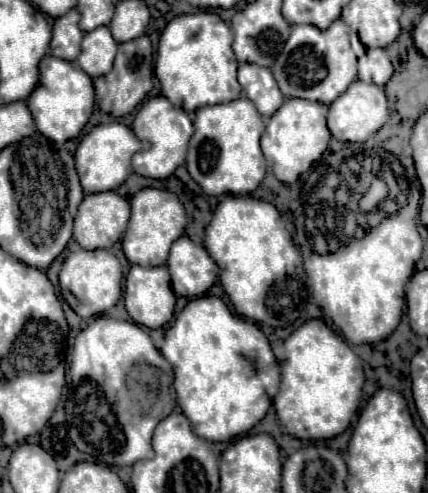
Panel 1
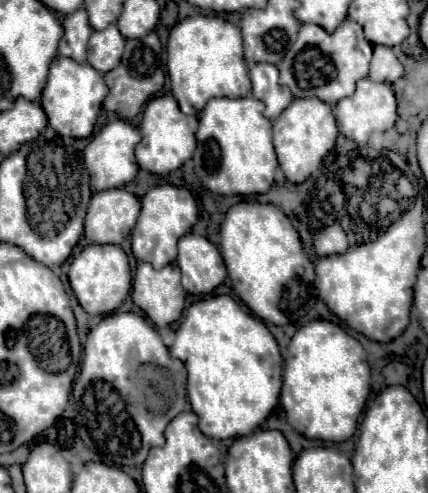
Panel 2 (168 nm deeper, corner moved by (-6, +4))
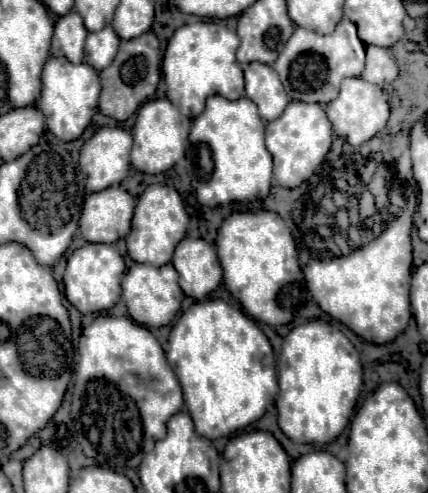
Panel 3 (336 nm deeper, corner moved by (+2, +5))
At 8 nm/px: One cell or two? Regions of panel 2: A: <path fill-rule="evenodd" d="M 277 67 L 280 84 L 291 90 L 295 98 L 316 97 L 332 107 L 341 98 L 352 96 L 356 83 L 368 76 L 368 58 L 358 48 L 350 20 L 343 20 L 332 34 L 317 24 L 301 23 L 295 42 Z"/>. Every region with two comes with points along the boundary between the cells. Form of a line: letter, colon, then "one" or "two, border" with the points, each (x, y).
A: one

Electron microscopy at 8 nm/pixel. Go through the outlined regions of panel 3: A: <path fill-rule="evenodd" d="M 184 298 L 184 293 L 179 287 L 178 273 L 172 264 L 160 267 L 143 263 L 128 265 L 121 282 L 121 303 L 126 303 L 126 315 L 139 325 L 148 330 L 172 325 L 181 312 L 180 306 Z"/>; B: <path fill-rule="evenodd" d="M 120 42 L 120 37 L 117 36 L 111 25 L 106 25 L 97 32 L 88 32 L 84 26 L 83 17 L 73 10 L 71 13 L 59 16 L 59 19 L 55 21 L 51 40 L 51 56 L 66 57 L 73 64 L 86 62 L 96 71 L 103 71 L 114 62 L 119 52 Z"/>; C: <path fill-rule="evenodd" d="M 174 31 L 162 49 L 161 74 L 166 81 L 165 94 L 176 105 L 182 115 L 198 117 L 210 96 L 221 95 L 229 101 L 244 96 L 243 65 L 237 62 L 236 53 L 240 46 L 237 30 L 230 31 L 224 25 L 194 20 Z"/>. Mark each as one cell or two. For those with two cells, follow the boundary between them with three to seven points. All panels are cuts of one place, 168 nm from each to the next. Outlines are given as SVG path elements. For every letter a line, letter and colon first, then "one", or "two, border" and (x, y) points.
A: one
B: two, border (89, 32), (84, 41), (83, 61)
C: one

